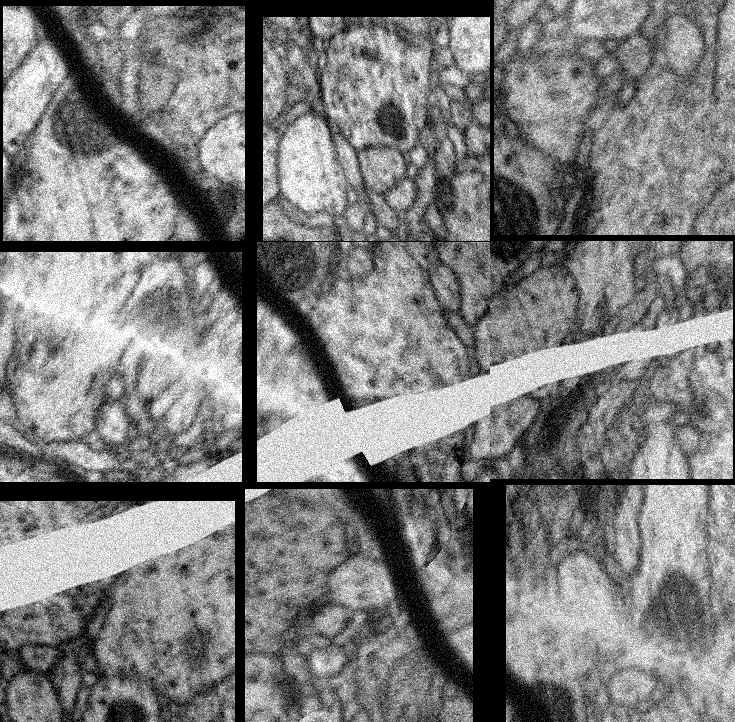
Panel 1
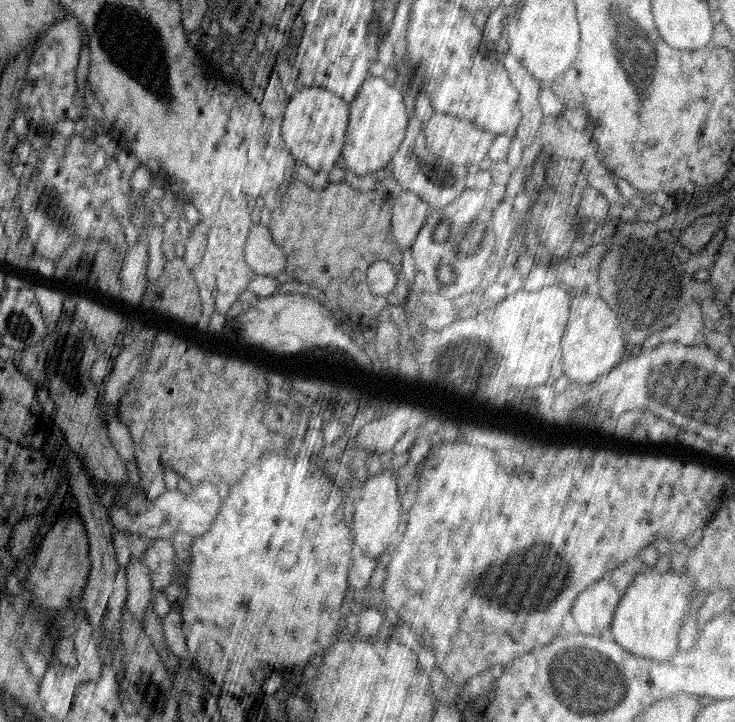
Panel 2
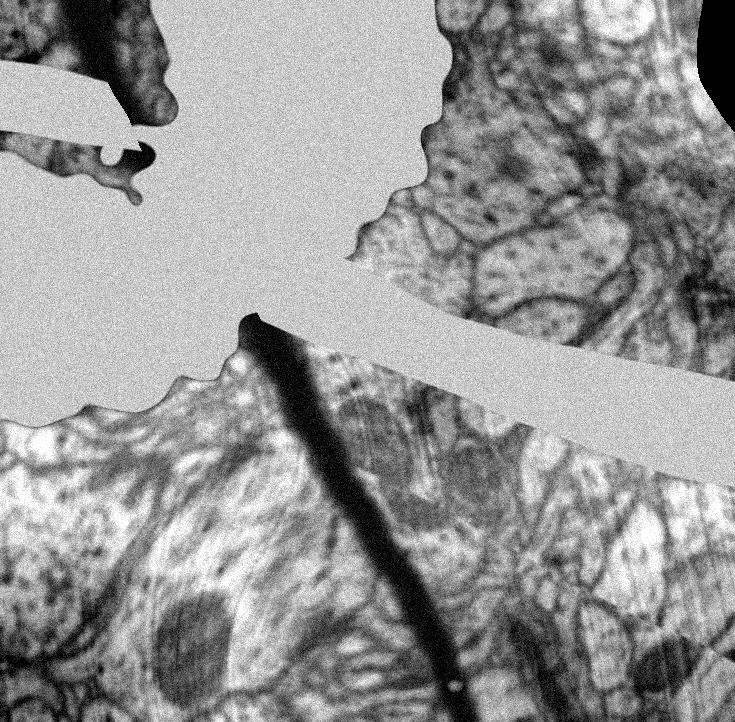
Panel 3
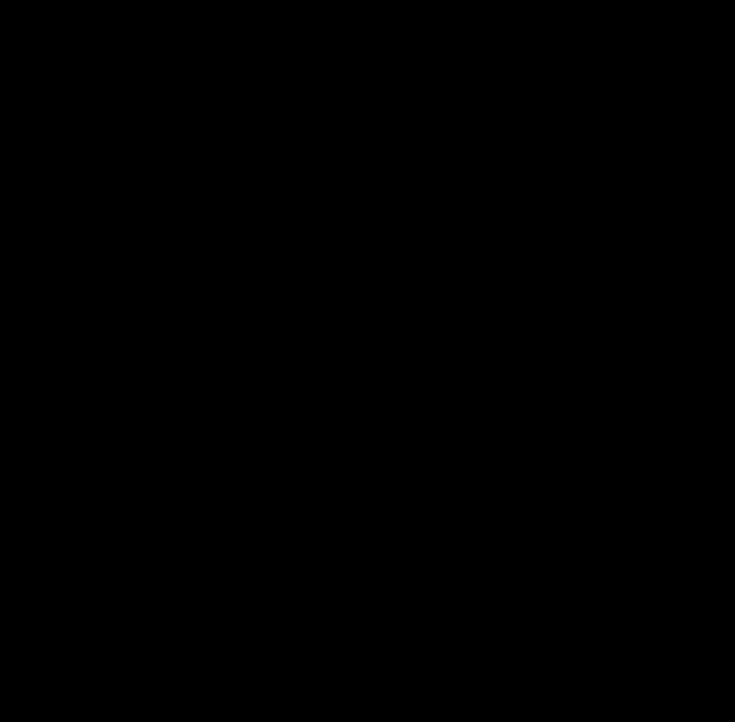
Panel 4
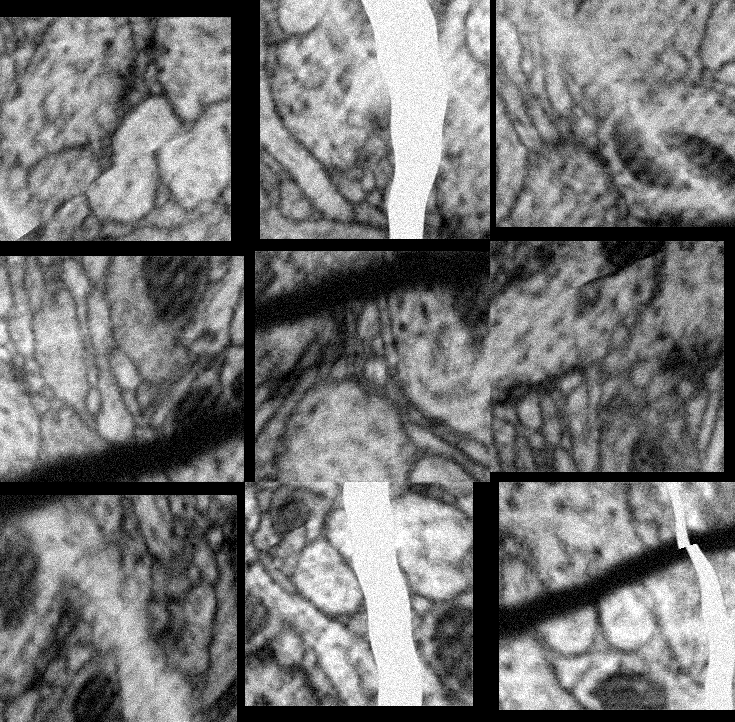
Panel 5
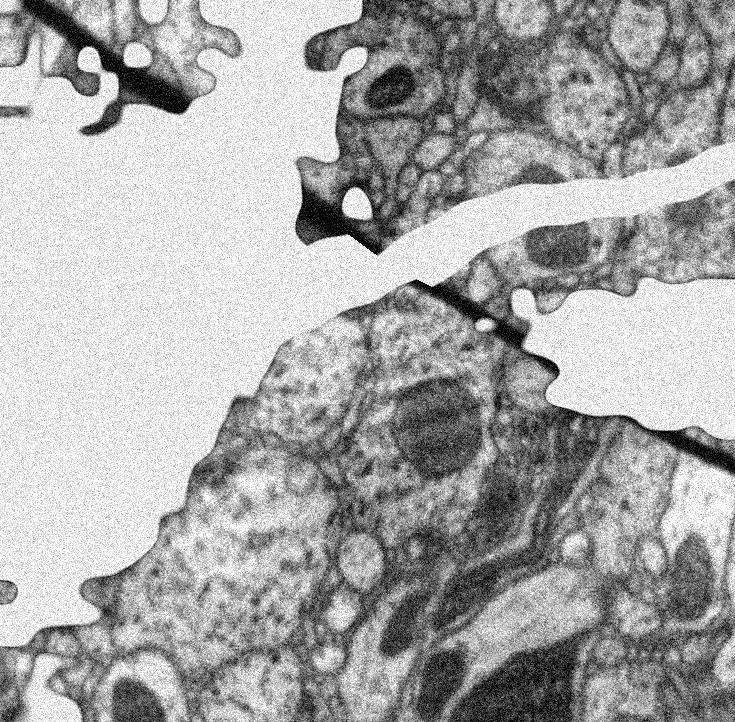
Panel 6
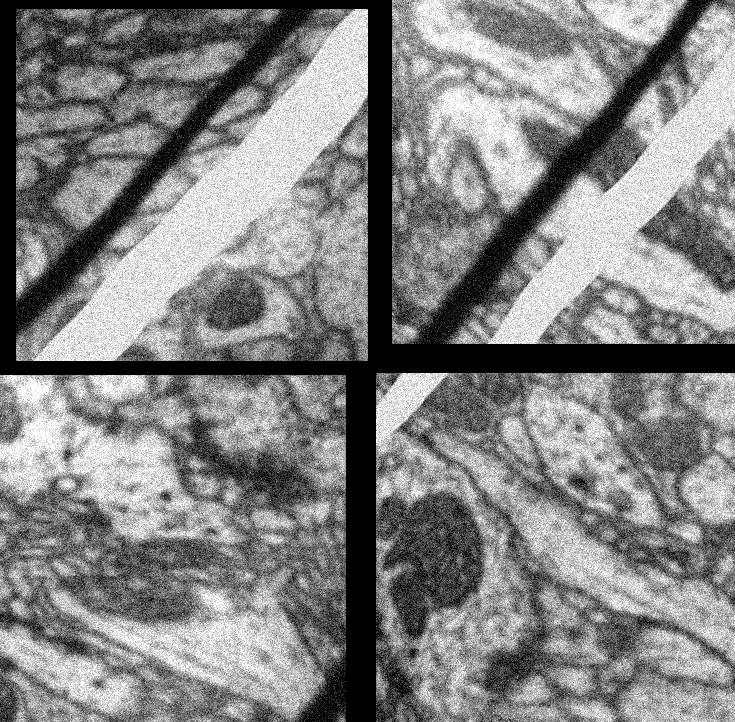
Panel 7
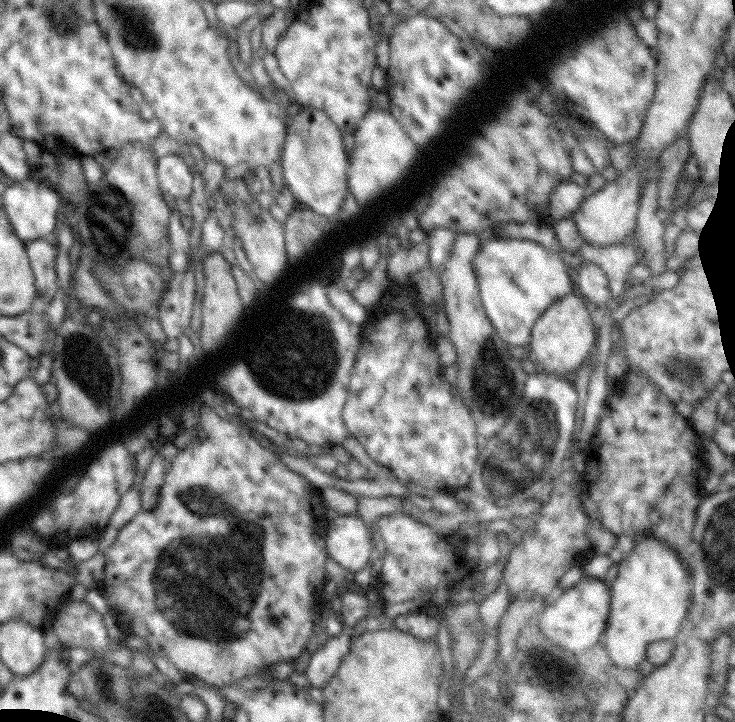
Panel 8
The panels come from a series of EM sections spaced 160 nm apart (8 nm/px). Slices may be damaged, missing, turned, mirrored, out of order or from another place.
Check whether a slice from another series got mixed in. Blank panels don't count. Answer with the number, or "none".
7

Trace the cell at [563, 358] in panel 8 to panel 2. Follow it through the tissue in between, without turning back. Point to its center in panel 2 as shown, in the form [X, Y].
[592, 344]

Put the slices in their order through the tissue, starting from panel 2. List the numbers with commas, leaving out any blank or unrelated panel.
2, 5, 8, 3, 1, 6

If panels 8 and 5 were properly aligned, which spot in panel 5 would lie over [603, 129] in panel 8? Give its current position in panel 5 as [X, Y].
[341, 145]

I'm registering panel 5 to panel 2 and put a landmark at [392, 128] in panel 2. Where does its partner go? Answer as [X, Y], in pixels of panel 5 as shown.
[125, 149]

